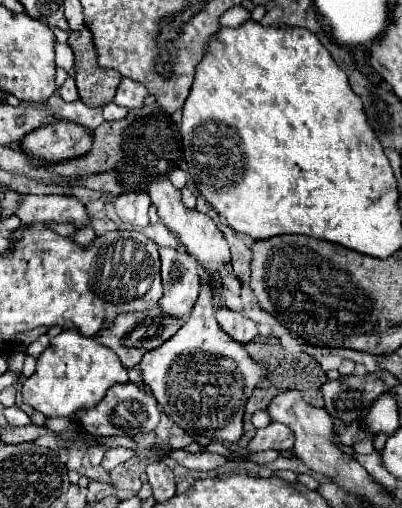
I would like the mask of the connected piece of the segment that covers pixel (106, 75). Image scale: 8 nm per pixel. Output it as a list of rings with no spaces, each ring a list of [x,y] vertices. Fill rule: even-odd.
[[[82,28],[78,32],[70,32],[68,46],[74,52],[74,70],[76,70],[76,86],[80,100],[86,106],[100,108],[108,102],[112,102],[116,88],[122,80],[122,74],[118,70],[106,70],[96,66],[96,52],[90,40],[90,30]]]

